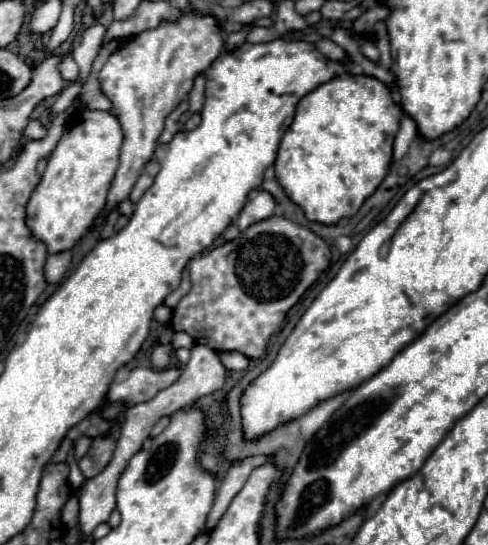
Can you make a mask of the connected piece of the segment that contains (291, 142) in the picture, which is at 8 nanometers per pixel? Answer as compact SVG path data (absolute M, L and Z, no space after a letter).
M339 75L307 93L295 111L291 133L285 133L275 159L275 173L285 193L297 203L309 221L335 225L343 217L353 217L363 201L381 185L393 157L393 139L399 131L401 107L393 101L385 83L369 75Z

